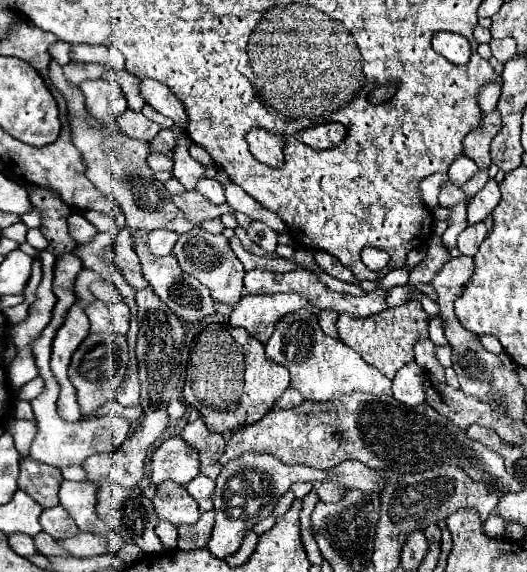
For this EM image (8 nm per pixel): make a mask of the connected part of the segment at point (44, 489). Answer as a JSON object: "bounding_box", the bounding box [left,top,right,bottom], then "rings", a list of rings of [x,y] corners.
{"bounding_box":[18,456,62,508],"rings":[[[30,456],[20,460],[18,488],[30,494],[42,508],[52,508],[58,504],[58,488],[62,474],[54,466],[40,464]]]}

